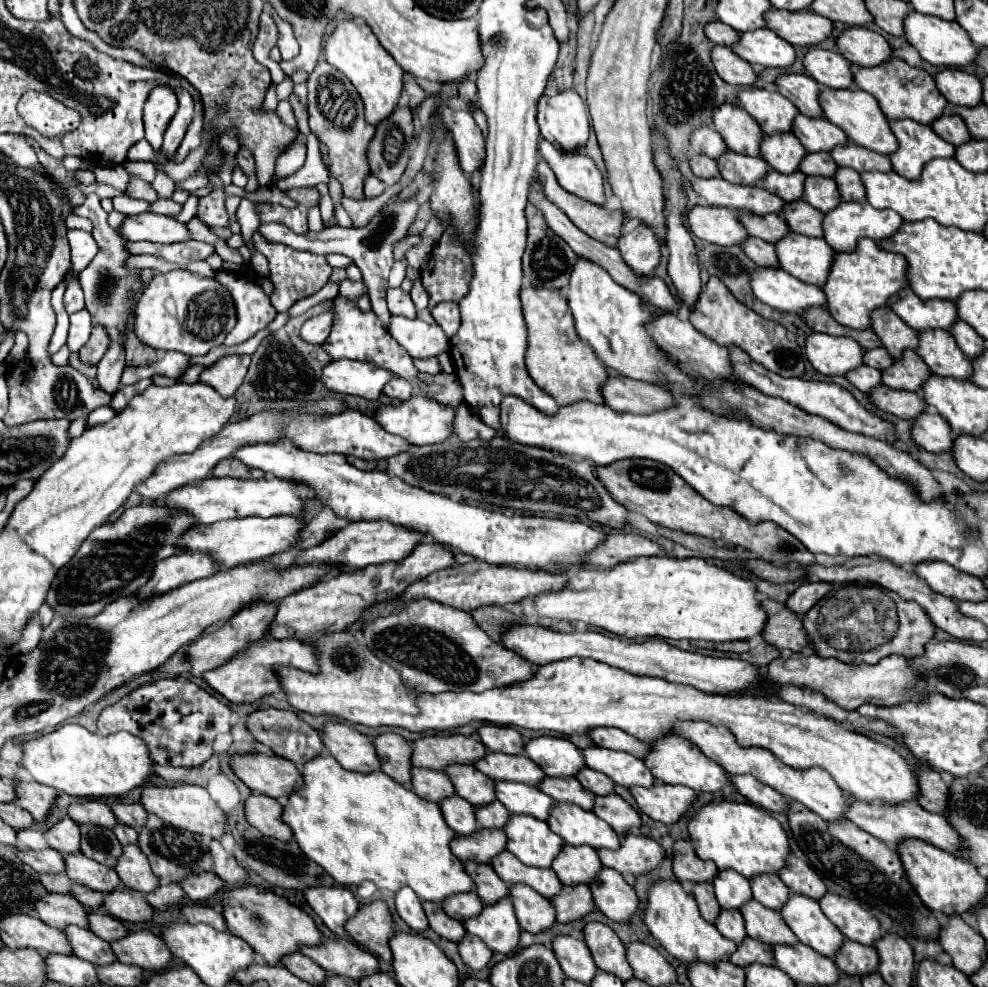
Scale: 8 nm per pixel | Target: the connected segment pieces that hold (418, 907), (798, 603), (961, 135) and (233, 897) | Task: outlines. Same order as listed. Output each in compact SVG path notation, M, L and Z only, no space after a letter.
M404 888L400 890L400 894L396 894L396 910L414 932L422 932L428 928L428 918L424 914L422 902L416 898L416 894L412 894L412 890Z
M806 582L802 584L788 600L786 600L786 606L788 610L796 612L796 614L804 614L808 612L824 594L830 592L832 586L828 586L826 582Z
M958 114L938 118L938 120L932 122L930 126L934 128L934 132L936 132L940 138L948 140L948 142L954 144L954 146L962 146L962 144L966 144L966 142L972 140L972 134L970 134L966 122L964 122Z
M258 886L234 888L224 894L222 904L224 904L224 918L228 924L228 930L234 936L246 940L260 956L266 958L270 966L282 966L280 960L284 956L300 952L302 946L322 944L322 934L316 928L312 916L292 906L288 900L276 896L270 890L264 890Z

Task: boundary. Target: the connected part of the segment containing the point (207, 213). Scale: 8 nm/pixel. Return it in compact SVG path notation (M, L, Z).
M212 190L208 196L200 198L198 206L198 216L208 222L210 226L228 226L230 218L224 208L224 192L222 190Z

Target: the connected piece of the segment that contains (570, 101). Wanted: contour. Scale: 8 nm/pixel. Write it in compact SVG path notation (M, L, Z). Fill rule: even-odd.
M572 88L538 100L538 124L542 138L566 152L586 144L590 132L586 104Z

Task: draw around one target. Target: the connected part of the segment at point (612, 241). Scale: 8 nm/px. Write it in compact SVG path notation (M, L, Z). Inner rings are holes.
M540 158L540 162L538 162L536 176L540 178L540 182L542 182L542 186L544 186L546 198L548 198L550 202L554 202L582 232L586 232L588 236L592 236L594 240L598 240L598 242L602 242L602 244L606 244L606 246L612 246L612 248L618 246L618 240L620 240L620 236L622 236L622 224L624 224L624 212L622 212L622 210L610 210L610 208L606 208L606 206L598 206L598 204L592 204L592 202L588 202L588 200L582 200L582 198L578 198L578 196L574 196L574 194L568 194L568 192L556 182L554 172L550 170L550 166L548 166L542 158Z

